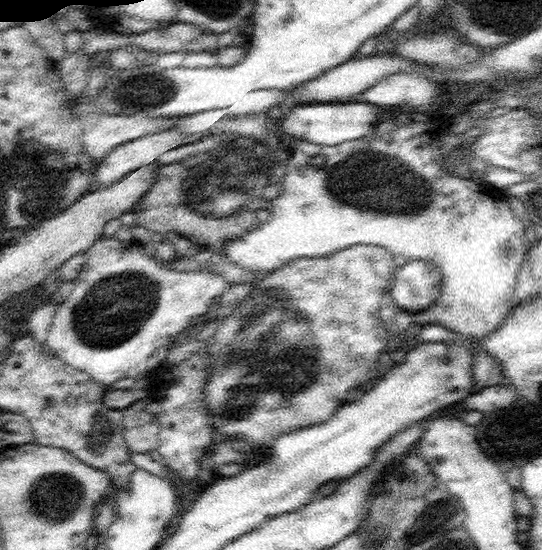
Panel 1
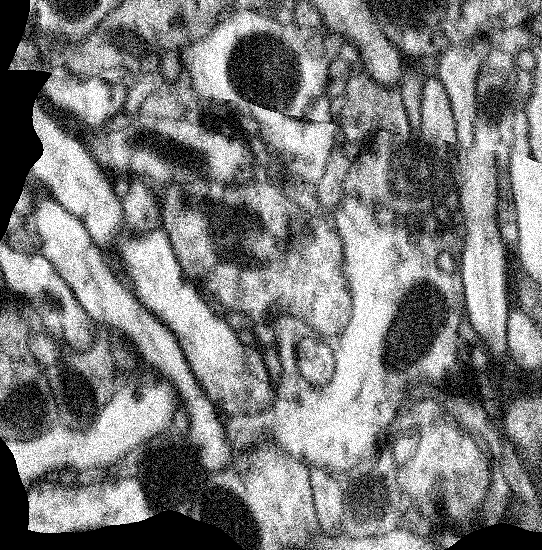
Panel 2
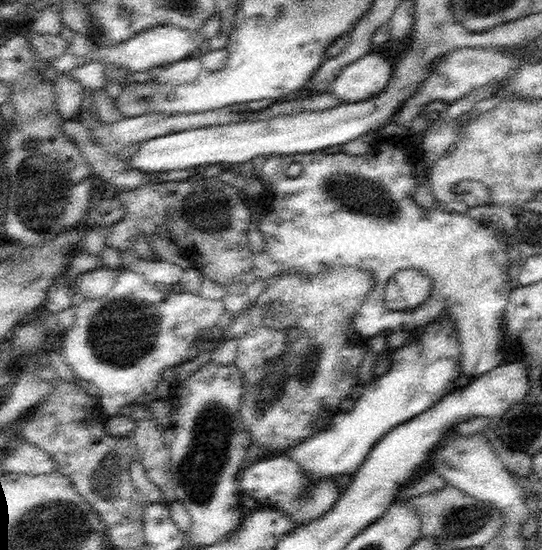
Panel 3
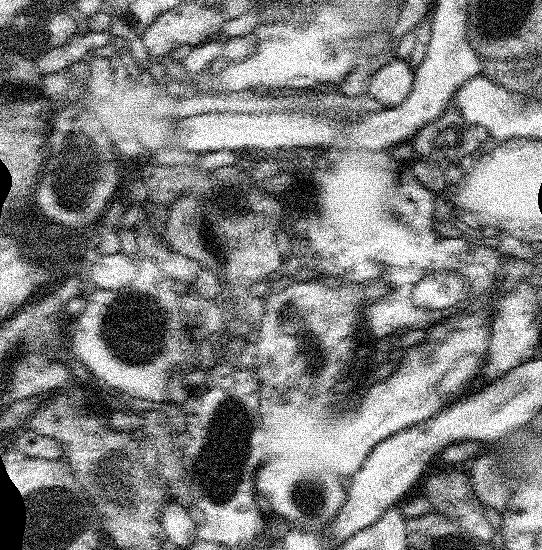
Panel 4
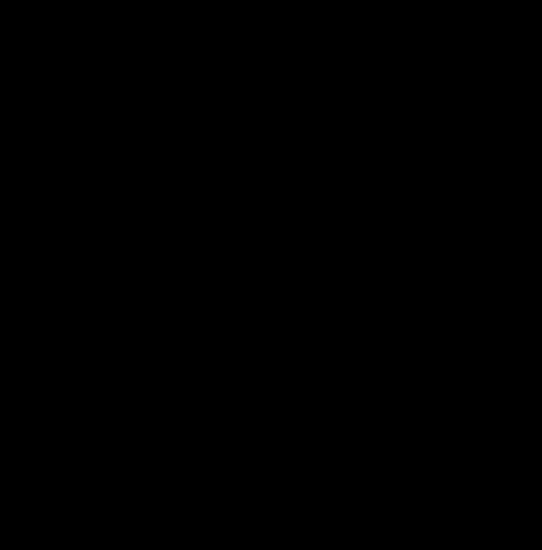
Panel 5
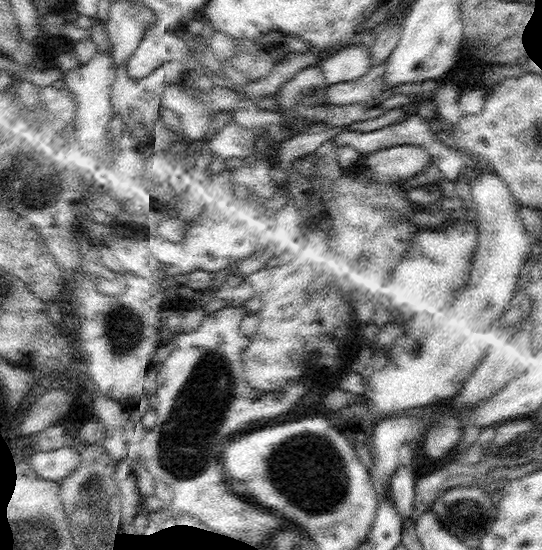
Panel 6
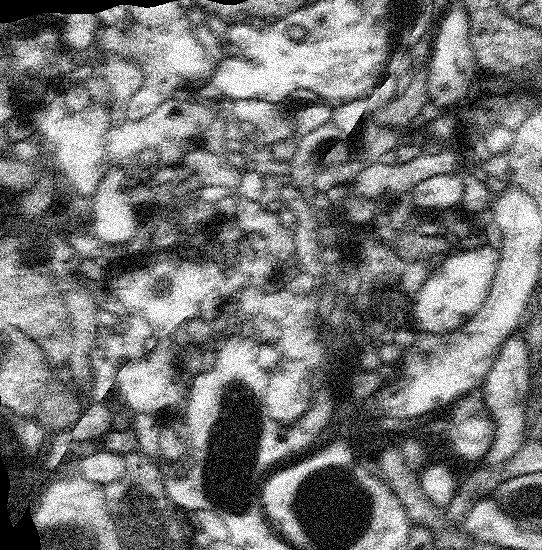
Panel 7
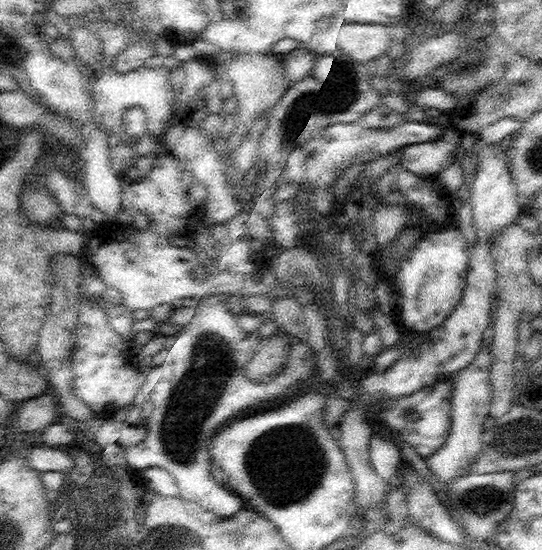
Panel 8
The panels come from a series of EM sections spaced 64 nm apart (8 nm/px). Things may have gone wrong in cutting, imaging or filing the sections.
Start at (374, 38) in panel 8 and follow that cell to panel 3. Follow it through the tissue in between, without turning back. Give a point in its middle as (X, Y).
(364, 80)

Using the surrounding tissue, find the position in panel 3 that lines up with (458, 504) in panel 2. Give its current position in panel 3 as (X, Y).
(534, 137)

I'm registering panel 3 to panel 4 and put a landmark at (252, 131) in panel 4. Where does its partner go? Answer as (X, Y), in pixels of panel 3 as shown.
(228, 145)

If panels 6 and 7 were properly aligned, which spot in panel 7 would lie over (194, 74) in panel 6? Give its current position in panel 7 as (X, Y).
(213, 134)

